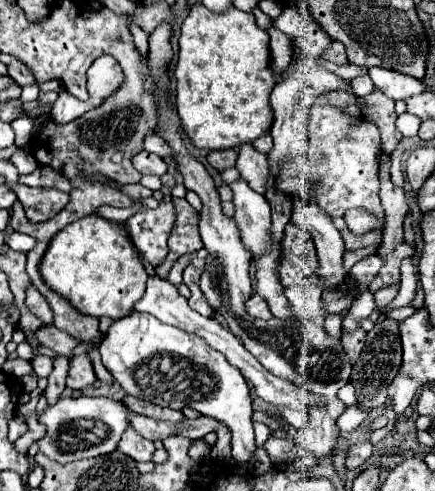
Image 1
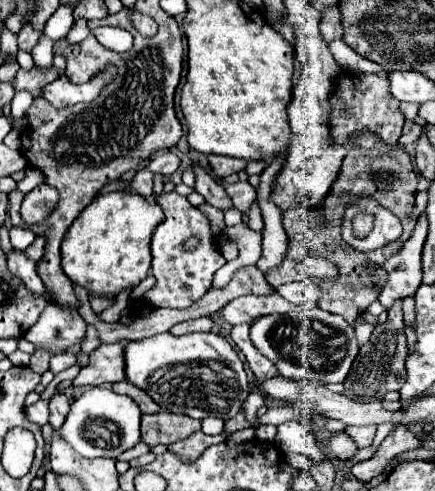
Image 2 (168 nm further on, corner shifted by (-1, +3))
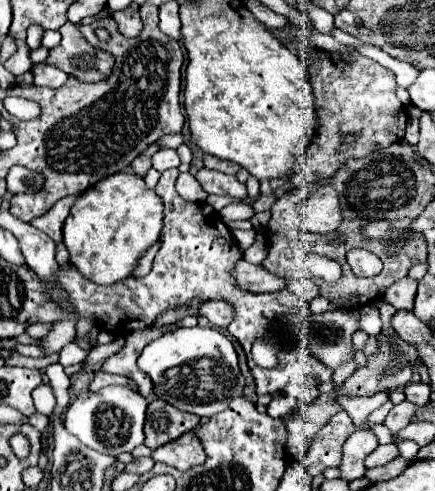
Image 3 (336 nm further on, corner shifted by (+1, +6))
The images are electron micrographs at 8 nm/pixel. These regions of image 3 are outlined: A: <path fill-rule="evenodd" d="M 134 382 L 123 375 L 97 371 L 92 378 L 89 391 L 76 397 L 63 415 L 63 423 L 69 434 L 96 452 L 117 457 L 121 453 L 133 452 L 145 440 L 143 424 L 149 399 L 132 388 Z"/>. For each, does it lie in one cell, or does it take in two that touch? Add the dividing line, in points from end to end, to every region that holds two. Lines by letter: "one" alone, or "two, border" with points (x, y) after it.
A: two, border (131, 386), (112, 384), (95, 391), (89, 390)

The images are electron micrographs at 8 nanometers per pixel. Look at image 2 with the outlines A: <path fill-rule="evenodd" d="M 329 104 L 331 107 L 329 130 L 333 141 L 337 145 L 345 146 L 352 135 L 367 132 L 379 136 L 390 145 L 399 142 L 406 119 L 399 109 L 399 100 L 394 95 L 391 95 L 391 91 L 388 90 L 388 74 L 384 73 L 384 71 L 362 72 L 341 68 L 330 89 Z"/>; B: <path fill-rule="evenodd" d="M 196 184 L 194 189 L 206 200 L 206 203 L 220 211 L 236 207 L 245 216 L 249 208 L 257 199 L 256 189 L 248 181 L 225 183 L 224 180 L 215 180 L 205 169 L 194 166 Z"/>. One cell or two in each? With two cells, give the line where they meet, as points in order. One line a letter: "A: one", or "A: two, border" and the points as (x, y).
A: one
B: two, border (218, 180), (217, 182), (234, 205)

